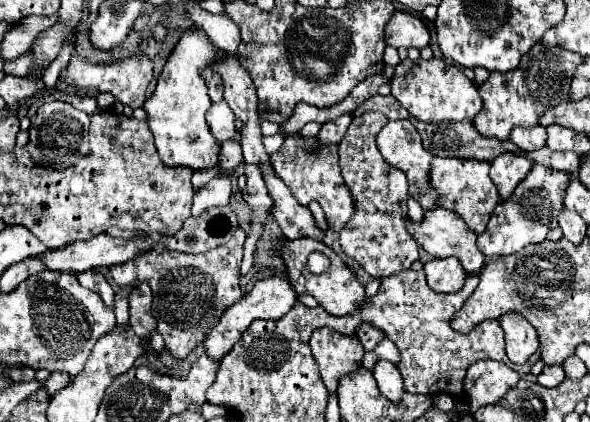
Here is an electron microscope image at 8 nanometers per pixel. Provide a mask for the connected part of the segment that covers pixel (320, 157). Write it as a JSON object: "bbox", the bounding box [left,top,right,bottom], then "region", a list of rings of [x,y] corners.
{"bbox":[270,137,352,231],"region":[[[286,137],[284,145],[270,157],[270,163],[276,175],[288,185],[292,195],[302,203],[308,205],[312,199],[320,203],[326,213],[328,225],[334,231],[340,231],[346,221],[352,217],[352,199],[348,187],[342,181],[340,167],[338,167],[338,145],[318,145],[316,139],[308,137]]]}

